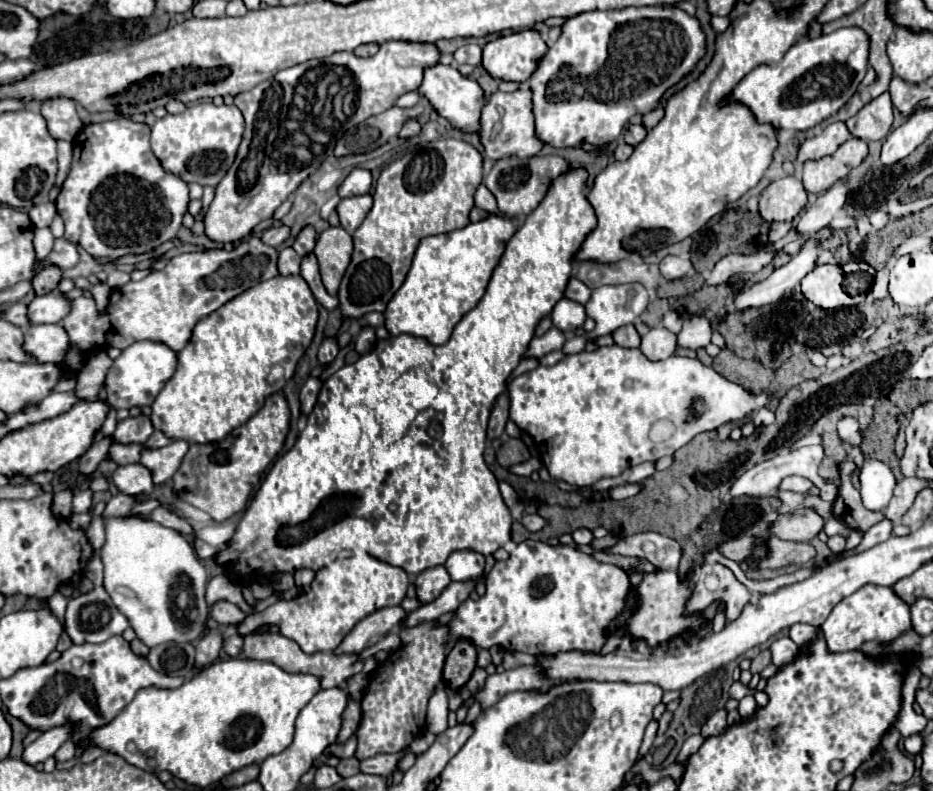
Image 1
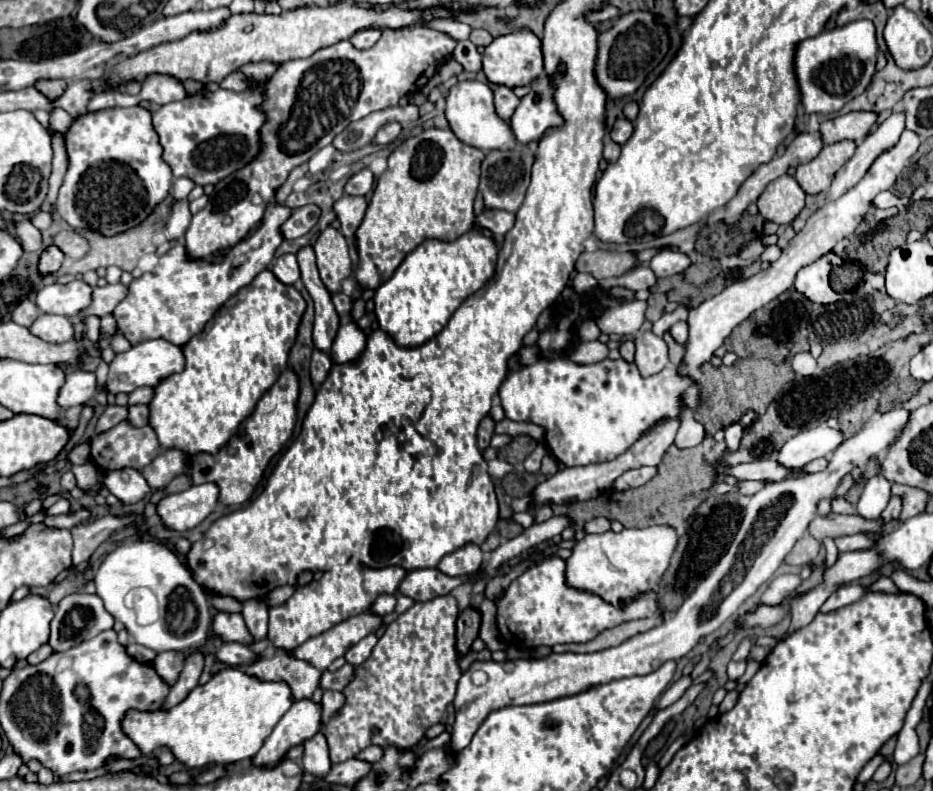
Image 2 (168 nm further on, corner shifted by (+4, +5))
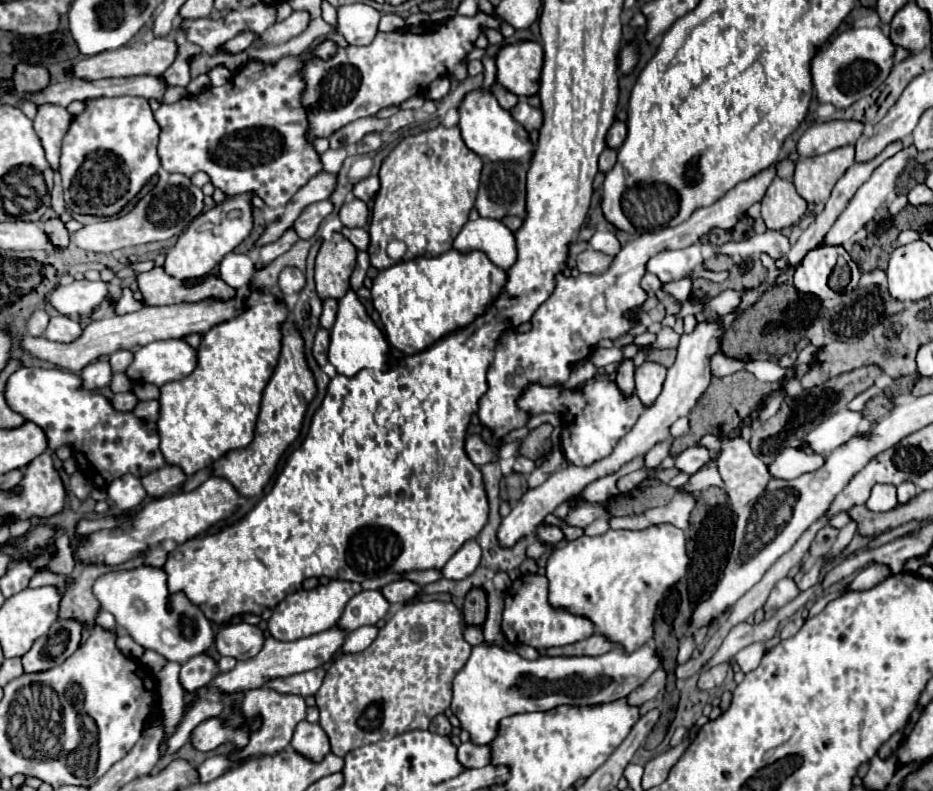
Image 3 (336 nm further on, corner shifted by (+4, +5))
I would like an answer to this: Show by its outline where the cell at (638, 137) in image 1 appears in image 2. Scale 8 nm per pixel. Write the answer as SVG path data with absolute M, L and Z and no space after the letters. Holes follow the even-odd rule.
M619 116L613 124L613 130L611 130L611 138L617 142L617 144L625 144L633 134L633 124L625 118L625 116Z

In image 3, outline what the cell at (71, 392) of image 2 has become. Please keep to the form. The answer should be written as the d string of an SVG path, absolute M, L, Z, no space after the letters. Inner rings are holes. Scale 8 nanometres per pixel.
M93 362L89 366L85 366L79 374L83 378L83 388L87 390L99 390L103 386L107 386L111 382L111 376L113 376L113 370L109 366L109 362Z

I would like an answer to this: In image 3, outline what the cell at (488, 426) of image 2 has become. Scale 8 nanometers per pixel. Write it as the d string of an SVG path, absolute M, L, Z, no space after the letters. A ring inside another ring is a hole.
M473 434L473 436L467 436L465 440L465 452L469 456L469 460L475 464L475 466L483 466L487 462L493 460L493 450L489 448L487 442L483 442L479 438L479 434Z

